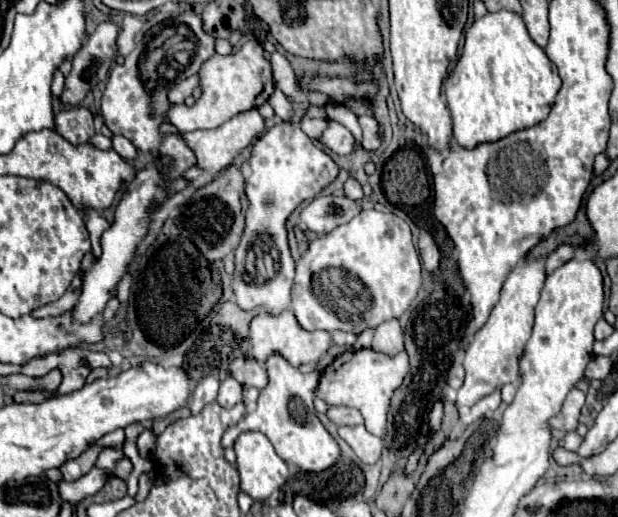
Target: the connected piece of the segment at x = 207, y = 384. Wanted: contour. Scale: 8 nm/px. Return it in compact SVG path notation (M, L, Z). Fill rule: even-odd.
M205 376L193 390L190 410L193 415L198 414L205 404L213 402L217 396L217 384L221 384L219 376Z

